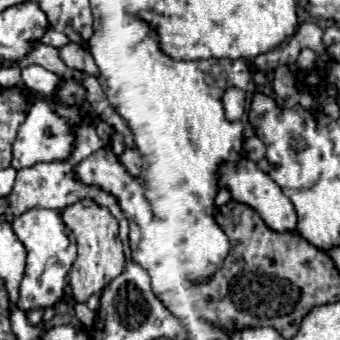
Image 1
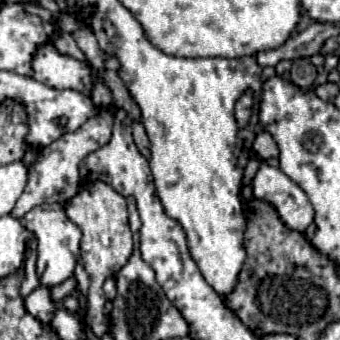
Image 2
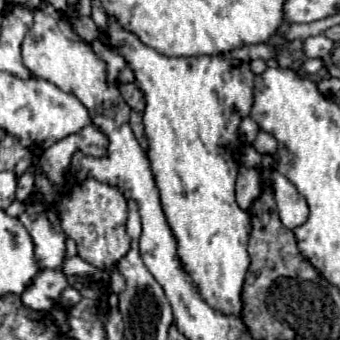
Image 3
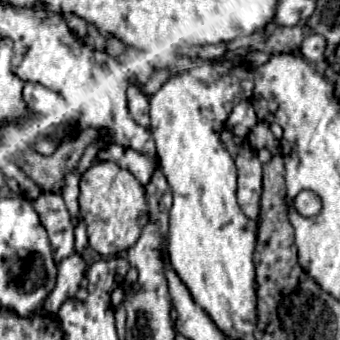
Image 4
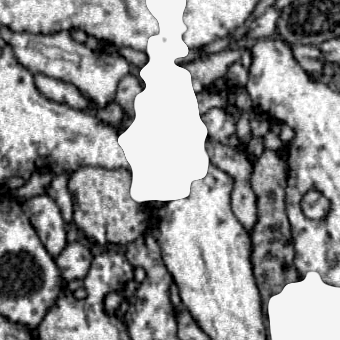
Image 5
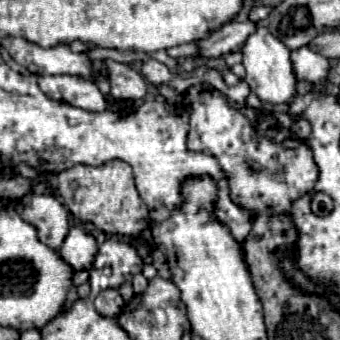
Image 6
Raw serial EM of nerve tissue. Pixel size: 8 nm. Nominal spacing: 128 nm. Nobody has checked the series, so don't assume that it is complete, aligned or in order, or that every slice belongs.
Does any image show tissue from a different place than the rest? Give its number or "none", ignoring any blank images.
none

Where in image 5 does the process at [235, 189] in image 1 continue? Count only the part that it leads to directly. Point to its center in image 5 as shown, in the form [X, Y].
[315, 205]

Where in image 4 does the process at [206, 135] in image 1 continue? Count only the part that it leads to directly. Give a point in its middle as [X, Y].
[211, 247]

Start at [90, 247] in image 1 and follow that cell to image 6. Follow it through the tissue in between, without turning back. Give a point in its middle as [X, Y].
[106, 195]

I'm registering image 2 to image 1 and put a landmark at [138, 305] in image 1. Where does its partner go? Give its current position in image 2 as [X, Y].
[151, 297]

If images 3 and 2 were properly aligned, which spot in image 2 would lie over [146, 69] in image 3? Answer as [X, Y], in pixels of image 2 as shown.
[147, 65]

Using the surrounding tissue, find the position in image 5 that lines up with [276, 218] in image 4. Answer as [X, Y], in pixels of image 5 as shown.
[274, 220]

